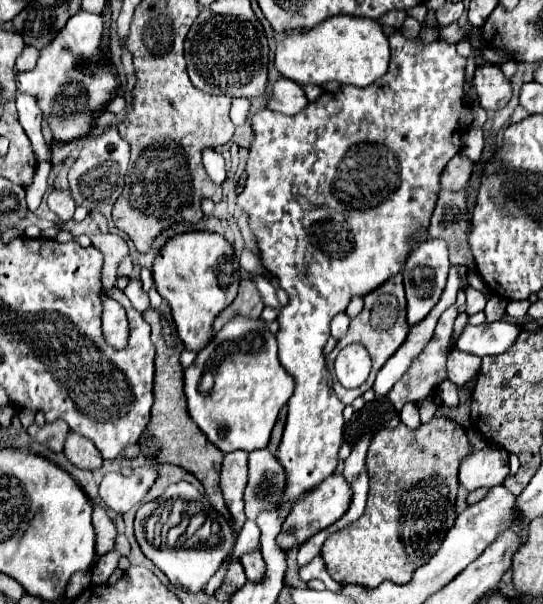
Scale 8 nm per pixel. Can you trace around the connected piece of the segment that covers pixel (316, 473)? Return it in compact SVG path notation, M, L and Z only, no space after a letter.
M395 30L389 36L389 46L391 46L391 62L389 70L383 78L375 80L371 86L359 88L359 86L341 86L337 92L325 92L321 94L315 102L307 104L307 110L301 114L279 114L269 108L263 108L253 114L251 118L251 130L253 130L253 140L251 140L251 150L247 158L247 182L245 190L237 196L237 204L241 210L247 210L251 214L251 230L257 238L257 246L261 252L263 266L275 274L281 282L281 288L289 294L291 302L285 306L279 314L279 332L277 332L277 342L279 342L279 360L283 368L295 378L295 392L287 402L287 422L285 422L285 432L281 438L281 444L275 452L279 462L283 462L283 470L287 470L287 498L283 498L281 506L287 502L293 502L297 496L303 492L311 490L317 486L321 480L325 480L331 472L335 472L337 462L339 462L339 448L343 444L343 430L345 430L345 420L343 420L343 408L345 404L337 398L337 394L331 390L331 374L325 366L325 356L323 348L329 338L329 322L335 314L345 312L349 300L353 296L365 296L379 288L387 278L395 276L397 272L403 270L403 264L413 248L413 234L425 230L429 226L439 190L441 190L441 172L447 166L447 162L461 150L461 136L465 128L473 120L473 112L465 106L465 64L467 60L457 54L455 44L449 44L441 38L433 42L423 42L419 36L417 38L407 38L401 34L401 30Z

